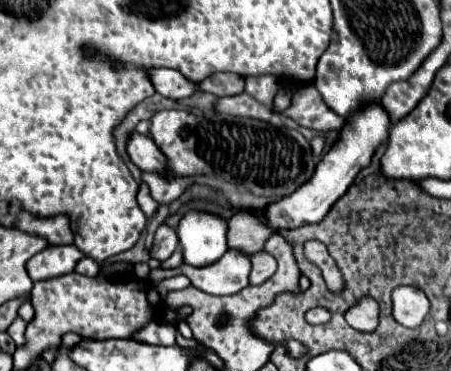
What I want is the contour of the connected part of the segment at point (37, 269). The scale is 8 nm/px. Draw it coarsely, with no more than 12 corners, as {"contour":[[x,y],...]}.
{"contour":[[75,245],[45,247],[27,261],[33,281],[71,273],[81,251]]}

